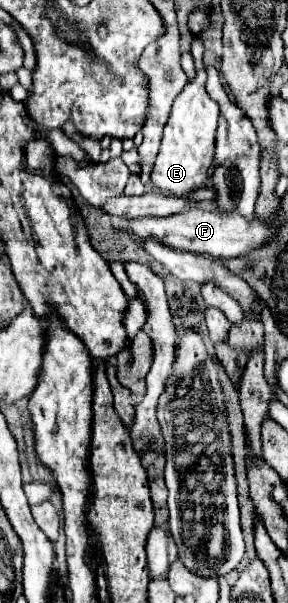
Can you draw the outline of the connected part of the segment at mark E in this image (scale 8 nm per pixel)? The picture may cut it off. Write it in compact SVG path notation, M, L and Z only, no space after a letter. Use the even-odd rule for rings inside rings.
M199 38L192 42L191 53L197 66L197 76L183 88L183 92L173 102L169 122L163 130L161 150L157 154L153 174L151 174L151 184L155 184L165 194L173 194L173 196L185 196L197 188L207 186L209 182L207 168L213 164L215 132L219 120L219 106L205 90L207 74L203 68L204 46Z

